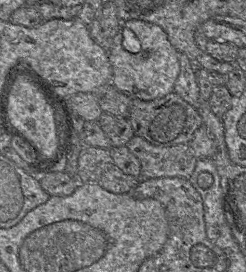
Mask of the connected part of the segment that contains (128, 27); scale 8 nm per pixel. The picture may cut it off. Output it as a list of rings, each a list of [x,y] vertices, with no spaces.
[[[138,19],[122,21],[109,51],[111,83],[132,99],[150,101],[162,98],[174,91],[180,71],[178,54],[160,26]]]

